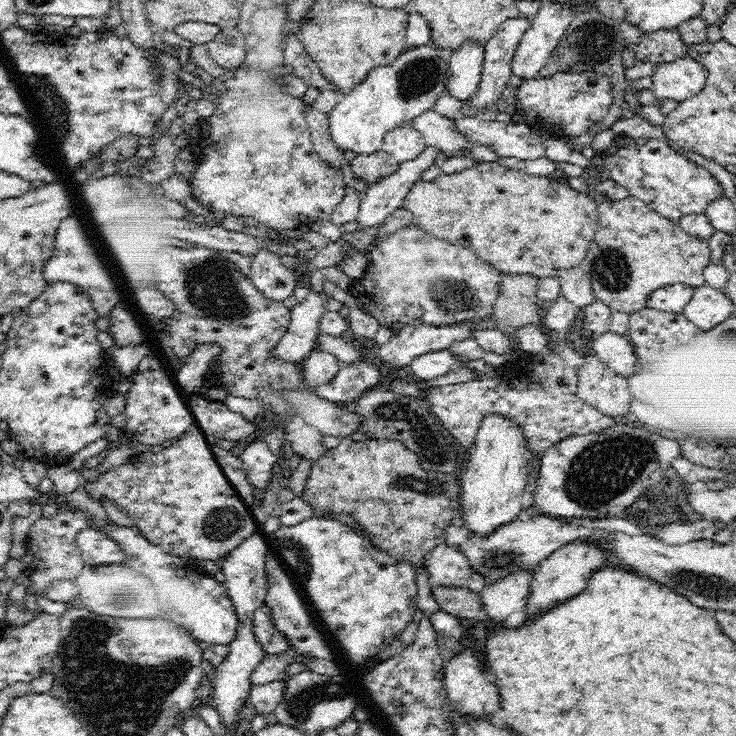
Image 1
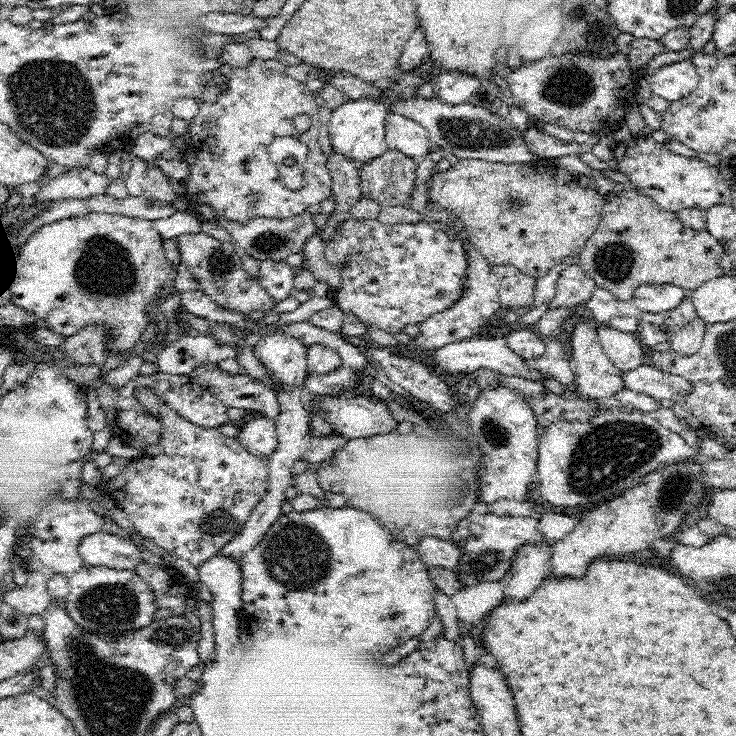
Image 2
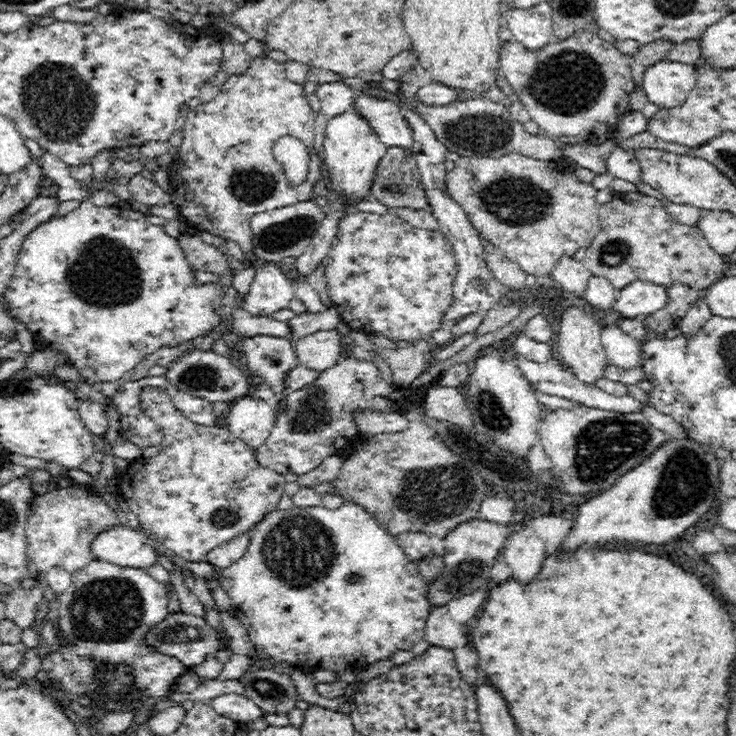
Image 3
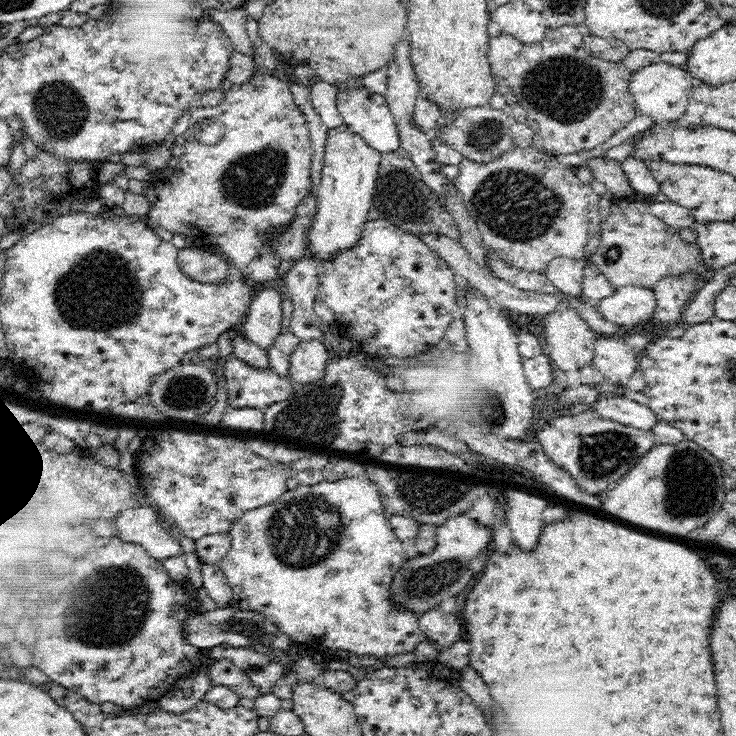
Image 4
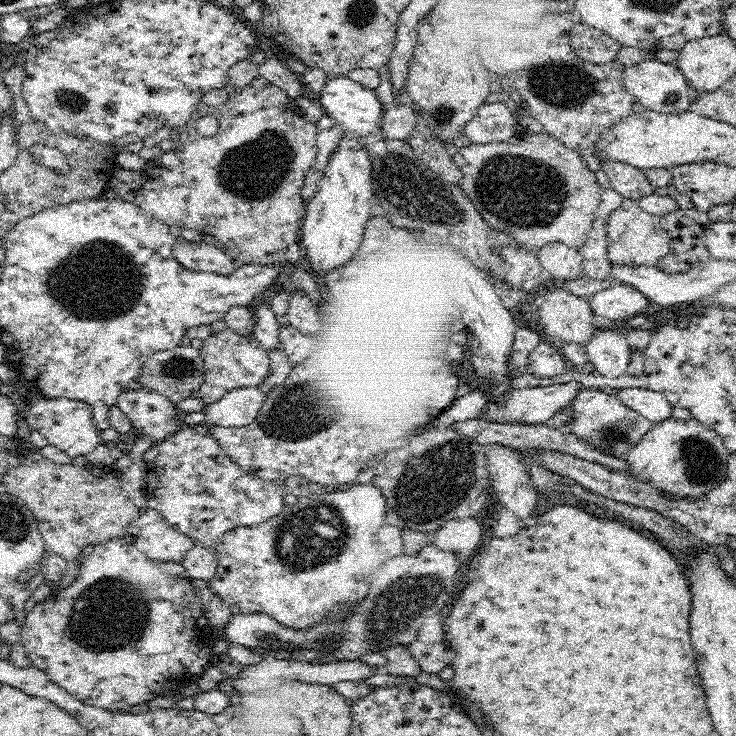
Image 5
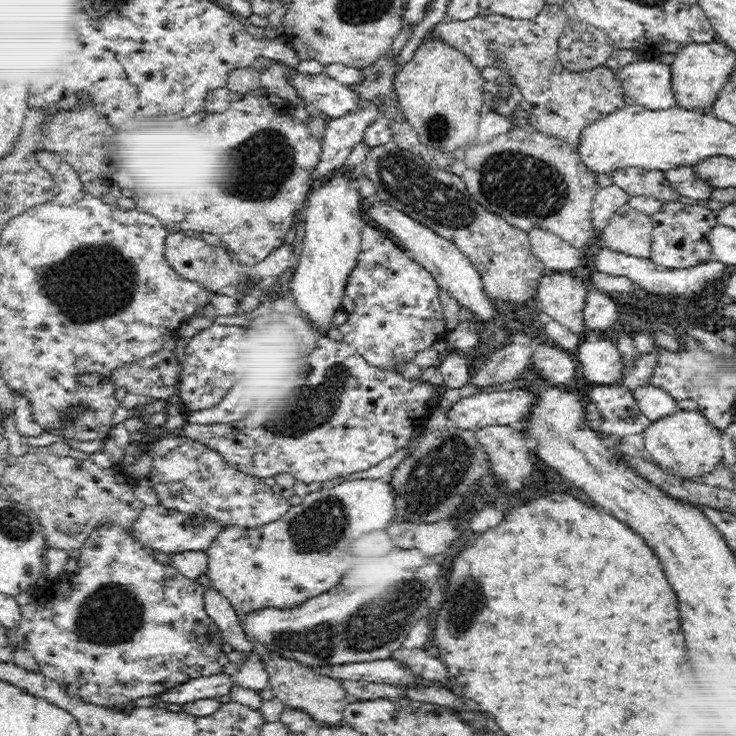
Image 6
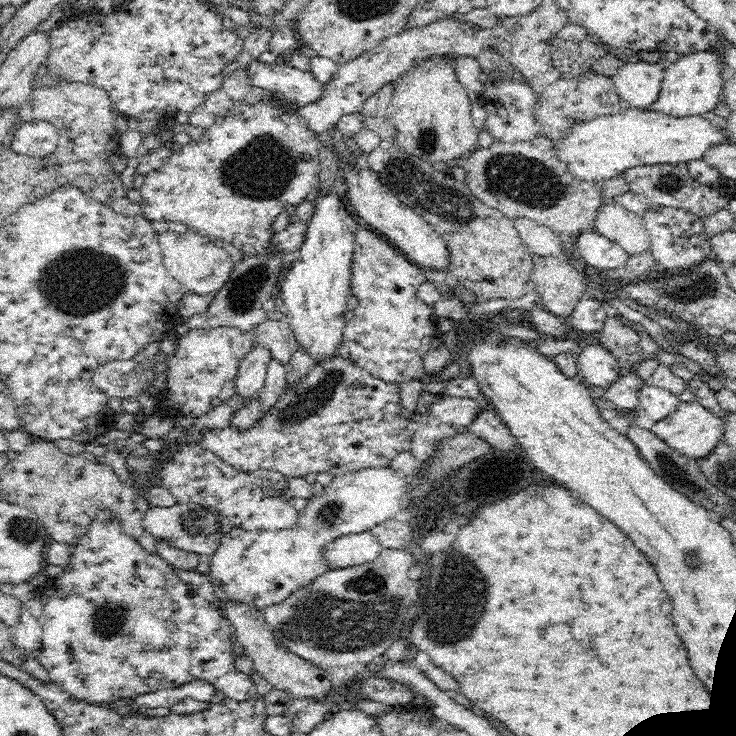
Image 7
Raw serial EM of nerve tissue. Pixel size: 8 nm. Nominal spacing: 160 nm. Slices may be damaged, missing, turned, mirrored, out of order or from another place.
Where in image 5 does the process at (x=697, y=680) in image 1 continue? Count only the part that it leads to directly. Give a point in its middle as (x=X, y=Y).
(x=574, y=636)

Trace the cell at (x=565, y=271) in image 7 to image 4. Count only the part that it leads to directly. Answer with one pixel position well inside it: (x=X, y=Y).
(x=571, y=344)

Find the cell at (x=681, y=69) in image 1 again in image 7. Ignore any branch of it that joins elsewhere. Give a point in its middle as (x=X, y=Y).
(x=639, y=84)

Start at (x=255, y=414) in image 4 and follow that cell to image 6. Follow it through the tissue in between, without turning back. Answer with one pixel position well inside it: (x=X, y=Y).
(x=235, y=406)

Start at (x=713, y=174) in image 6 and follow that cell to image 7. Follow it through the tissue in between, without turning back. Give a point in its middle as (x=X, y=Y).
(x=735, y=162)

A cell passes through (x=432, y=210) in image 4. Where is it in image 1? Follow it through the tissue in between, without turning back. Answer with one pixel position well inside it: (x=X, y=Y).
(x=370, y=170)

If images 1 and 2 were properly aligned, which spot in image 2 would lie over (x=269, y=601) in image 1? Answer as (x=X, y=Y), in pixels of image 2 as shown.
(x=252, y=611)

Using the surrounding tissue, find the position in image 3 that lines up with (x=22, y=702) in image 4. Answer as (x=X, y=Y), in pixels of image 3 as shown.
(x=21, y=705)

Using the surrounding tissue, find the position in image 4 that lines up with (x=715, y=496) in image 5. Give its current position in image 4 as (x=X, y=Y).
(x=712, y=511)

